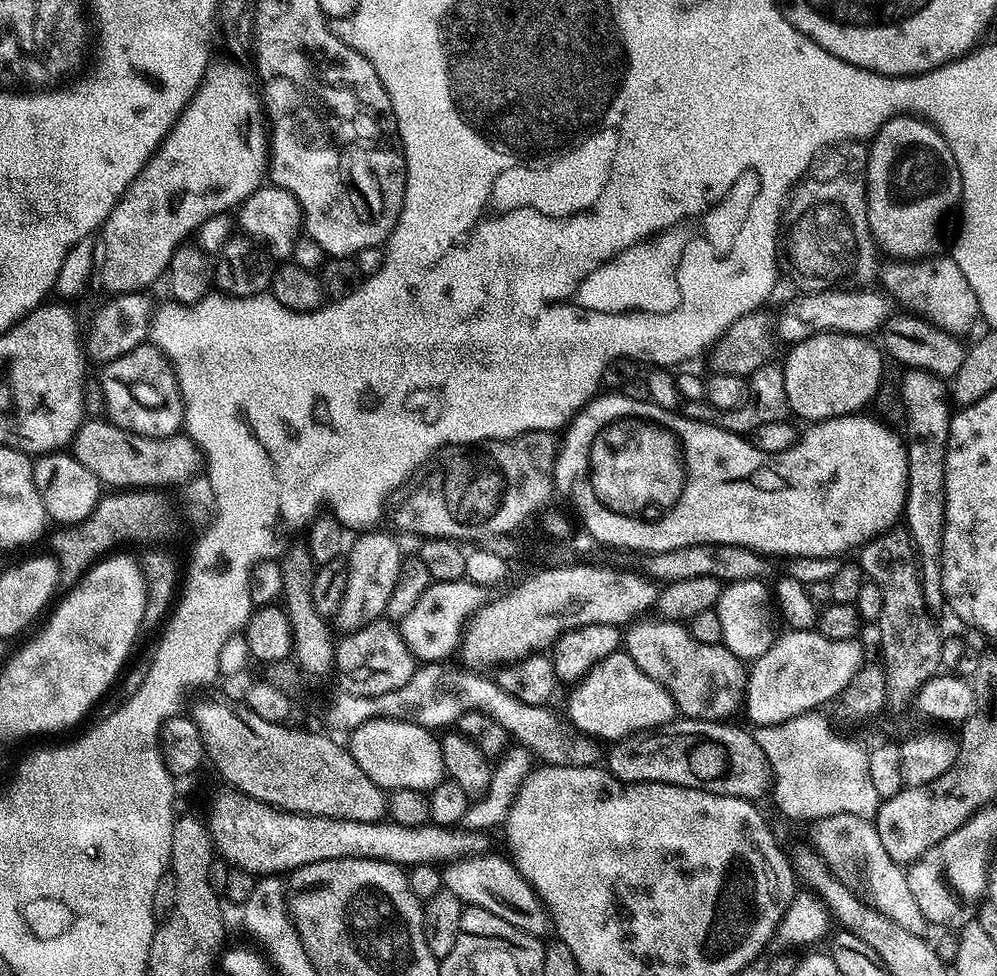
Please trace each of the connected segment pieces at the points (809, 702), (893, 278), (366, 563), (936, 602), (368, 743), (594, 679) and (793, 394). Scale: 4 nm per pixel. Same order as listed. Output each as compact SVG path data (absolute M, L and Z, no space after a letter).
M818 630L781 631L769 649L751 661L746 672L746 712L748 708L748 716L753 720L753 725L781 724L790 718L801 716L804 712L819 709L819 704L824 704L827 700L835 701L850 682L850 678L854 678L854 674L858 674L858 670L866 663L864 648L860 643L859 639L831 640Z
M937 254L923 260L888 263L892 264L879 269L878 280L881 285L884 283L883 291L904 307L901 309L929 320L934 326L951 332L957 338L963 337L963 332L970 331L976 320L978 324L981 319L978 298L974 298L974 290L970 290L966 274L958 270L958 262L954 262L951 255Z
M376 530L357 535L360 537L351 541L351 548L346 553L346 588L334 617L335 631L340 634L381 619L386 613L386 602L390 602L390 594L394 591L394 582L398 582L402 551L390 533L372 531Z
M907 369L904 373L905 376L900 384L900 396L904 402L904 408L906 410L906 430L904 429L904 434L906 437L905 448L907 450L907 476L908 476L908 490L907 498L905 500L905 515L904 523L906 530L910 537L912 538L913 547L916 548L919 559L920 559L920 569L921 569L921 584L923 586L923 600L926 602L927 612L932 616L933 619L939 619L940 614L946 610L946 601L944 599L944 591L942 590L942 576L940 572L940 554L941 554L941 535L944 533L944 514L945 514L945 504L944 504L944 486L945 486L945 452L948 449L948 436L949 436L949 422L952 417L952 409L950 410L948 404L950 405L950 398L948 395L948 390L945 381L939 377L933 375L932 372L924 371L921 369Z
M371 720L358 726L350 733L346 747L351 752L354 762L362 766L362 774L370 778L379 788L385 790L418 790L427 793L438 781L445 779L444 759L440 741L429 729L411 724L405 720Z
M624 650L595 664L569 692L572 693L568 696L568 719L576 728L602 742L615 742L635 732L661 728L678 716L676 704L668 691L654 682L650 674L642 674L634 658L630 658Z
M819 332L791 345L788 361L782 364L789 413L801 416L804 422L815 422L867 409L864 407L880 388L885 360L881 349L870 341L868 336L852 336L849 332Z

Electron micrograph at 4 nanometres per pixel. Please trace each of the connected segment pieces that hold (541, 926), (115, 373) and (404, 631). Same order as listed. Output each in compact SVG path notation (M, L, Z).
M484 855L463 856L444 864L444 888L456 895L465 906L490 910L490 914L498 914L498 918L510 922L510 926L518 926L531 936L543 937L547 928L549 931L550 917L539 894L532 889L530 882L526 882L526 878L522 878L507 855Z
M142 343L134 350L122 354L122 358L114 358L99 369L98 377L104 395L103 411L113 424L139 436L174 436L181 431L184 423L182 394L178 390L171 362L156 349L155 344Z
M467 578L458 581L438 581L432 583L426 590L426 594L422 594L422 598L418 598L418 603L414 605L414 610L410 610L410 614L406 614L406 618L398 621L400 633L412 657L415 658L417 662L426 664L447 661L449 659L448 655L450 655L451 652L453 655L453 653L457 651L460 645L460 637L463 635L471 616L485 602L485 589L480 588L474 582L470 582Z

